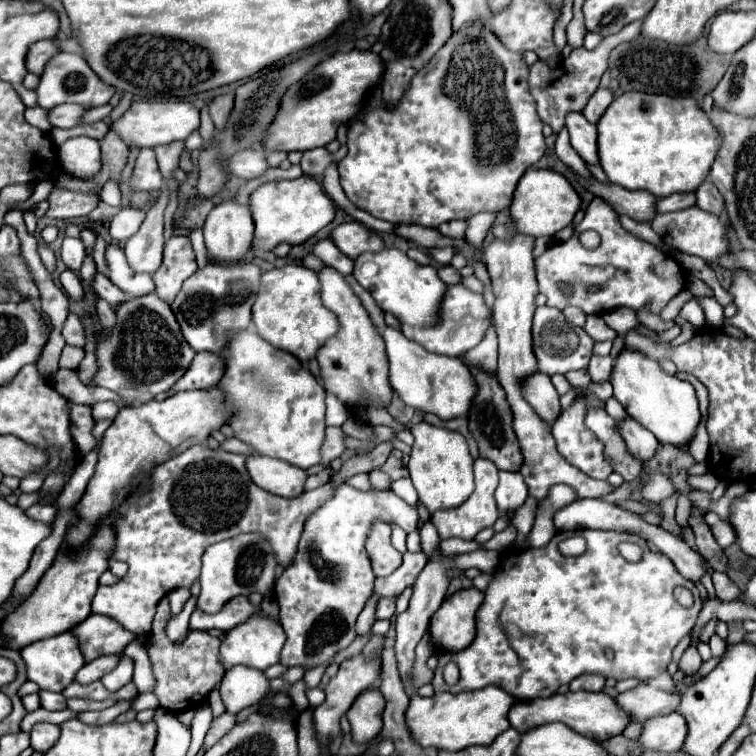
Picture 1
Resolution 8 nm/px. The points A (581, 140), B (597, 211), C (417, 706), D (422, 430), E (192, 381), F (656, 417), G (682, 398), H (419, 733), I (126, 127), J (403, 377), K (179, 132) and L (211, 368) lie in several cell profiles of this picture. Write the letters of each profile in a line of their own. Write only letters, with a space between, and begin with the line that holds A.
A
B
C H
D
E L
F G
I K
J

